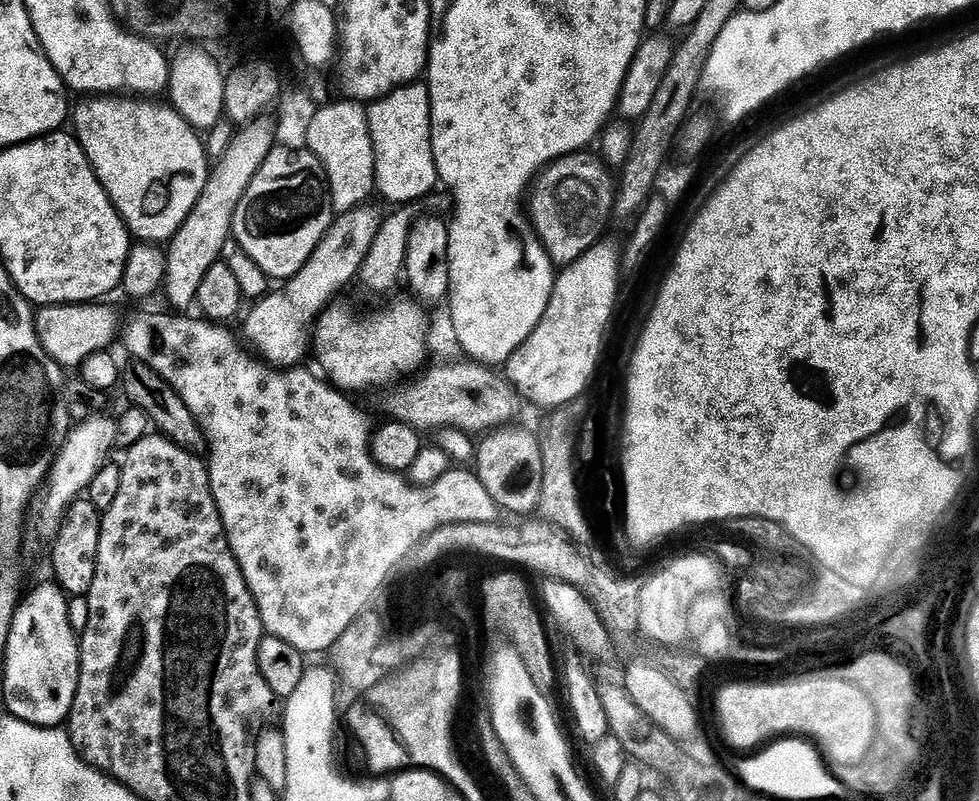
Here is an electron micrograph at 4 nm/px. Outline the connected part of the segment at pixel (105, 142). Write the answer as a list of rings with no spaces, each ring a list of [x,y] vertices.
[[[96,94],[96,95],[93,95],[91,98],[84,98],[81,100],[84,100],[84,101],[82,101],[81,104],[77,106],[77,108],[75,105],[75,108],[74,108],[74,120],[76,116],[76,129],[74,129],[74,135],[76,137],[77,142],[80,143],[80,145],[82,146],[82,150],[86,154],[86,158],[92,163],[92,168],[96,172],[97,178],[99,178],[99,180],[102,182],[102,186],[106,190],[106,194],[108,195],[108,197],[110,197],[110,199],[112,199],[112,205],[115,208],[117,208],[117,210],[120,211],[120,217],[124,219],[124,225],[128,228],[129,233],[131,233],[131,235],[135,237],[137,241],[147,242],[149,244],[154,244],[154,245],[159,245],[161,242],[171,241],[174,233],[178,231],[178,229],[182,226],[182,222],[186,222],[186,218],[190,214],[190,210],[194,210],[194,206],[198,202],[198,198],[202,194],[202,190],[204,189],[204,187],[206,186],[206,182],[208,181],[208,174],[210,171],[210,157],[208,153],[205,151],[205,141],[201,139],[201,137],[199,140],[199,138],[196,137],[196,136],[199,136],[197,129],[191,128],[191,126],[189,126],[189,124],[187,124],[183,120],[183,118],[181,118],[181,116],[179,116],[179,114],[176,113],[176,109],[169,106],[167,103],[164,103],[165,105],[156,104],[160,102],[153,102],[151,99],[148,99],[148,98],[125,98],[123,95],[120,95],[120,94]]]

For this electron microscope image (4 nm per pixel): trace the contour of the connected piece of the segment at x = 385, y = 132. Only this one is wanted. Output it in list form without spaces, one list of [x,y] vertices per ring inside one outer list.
[[[424,82],[396,88],[367,109],[367,124],[375,154],[375,187],[393,204],[412,204],[436,184],[436,160],[432,146],[434,104],[431,89]]]

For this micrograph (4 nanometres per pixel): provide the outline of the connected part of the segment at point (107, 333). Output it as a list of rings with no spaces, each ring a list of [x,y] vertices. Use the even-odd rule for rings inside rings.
[[[89,302],[41,307],[35,317],[36,330],[40,333],[40,345],[46,350],[48,360],[76,370],[83,360],[90,358],[90,354],[105,351],[108,343],[118,336],[116,316],[106,305],[104,302]]]

